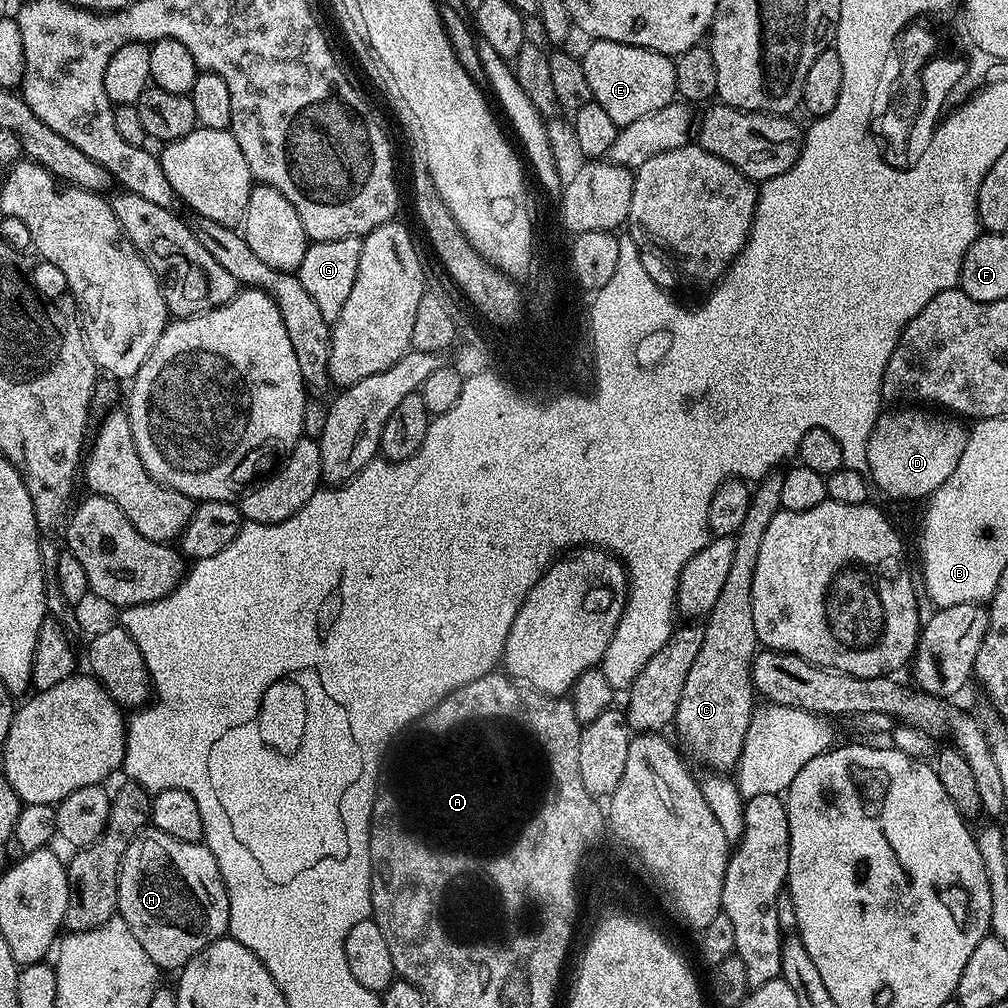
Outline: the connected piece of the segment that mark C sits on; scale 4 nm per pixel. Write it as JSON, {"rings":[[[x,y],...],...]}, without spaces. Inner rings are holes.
{"rings":[[[769,474],[755,485],[750,510],[746,510],[746,518],[734,537],[734,559],[731,560],[730,570],[726,573],[726,582],[718,593],[718,602],[714,602],[712,611],[708,613],[702,626],[702,650],[698,650],[698,658],[694,658],[694,666],[690,666],[686,674],[686,686],[682,686],[682,699],[676,707],[674,728],[677,728],[694,755],[709,764],[712,767],[709,769],[720,774],[731,773],[740,760],[752,714],[756,709],[756,702],[752,698],[752,662],[758,651],[754,630],[754,570],[758,566],[758,549],[762,547],[766,526],[770,526],[770,518],[774,518],[774,514],[781,511],[781,498],[782,475]]]}

